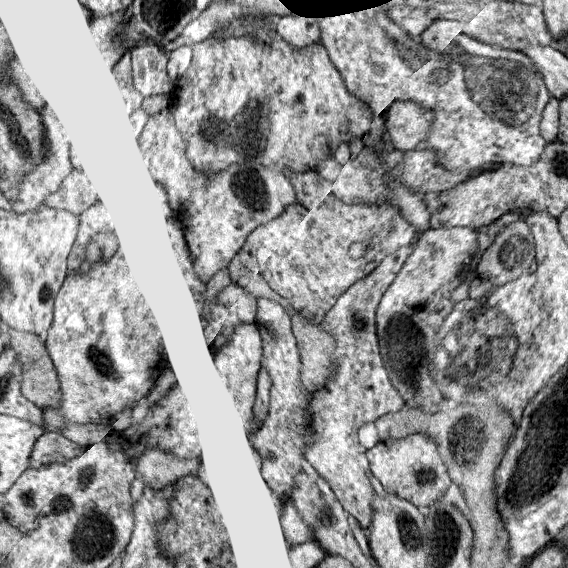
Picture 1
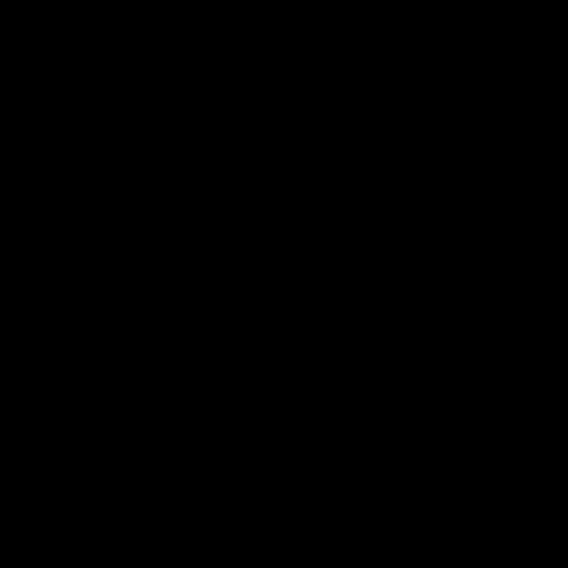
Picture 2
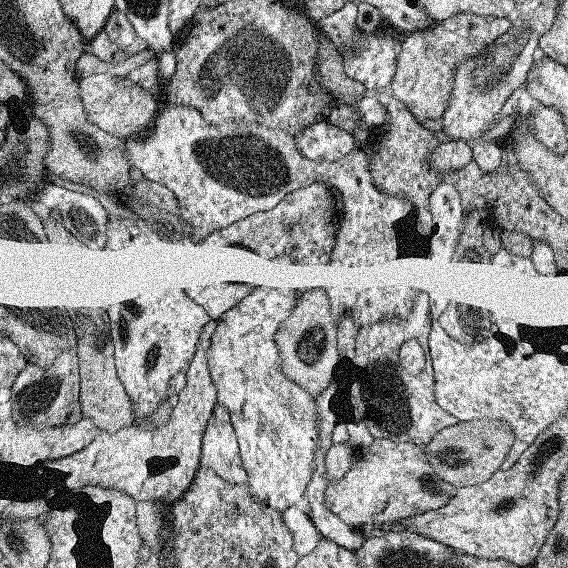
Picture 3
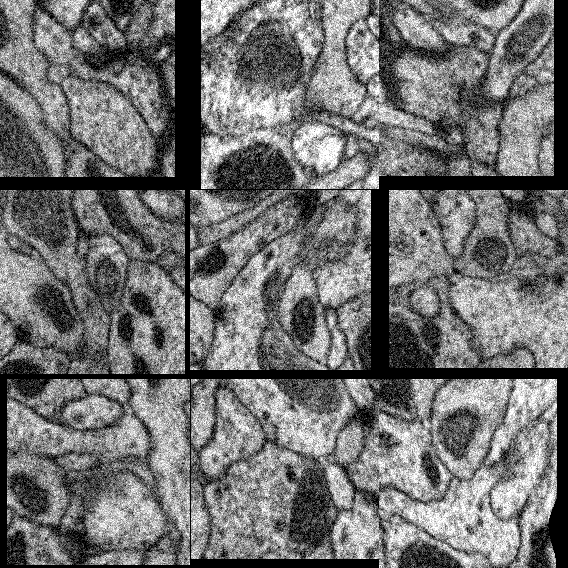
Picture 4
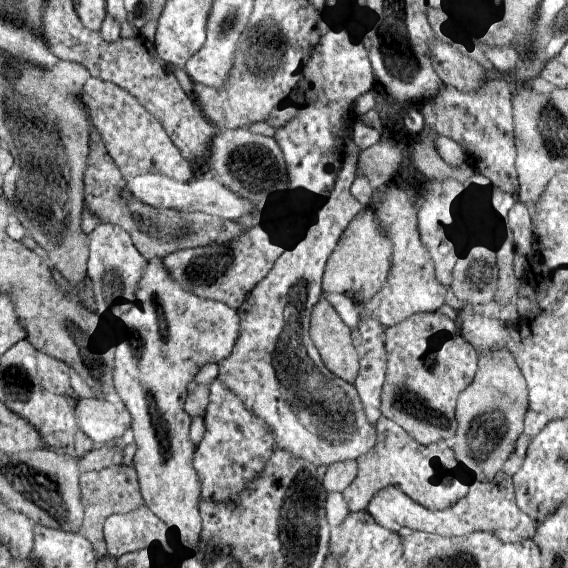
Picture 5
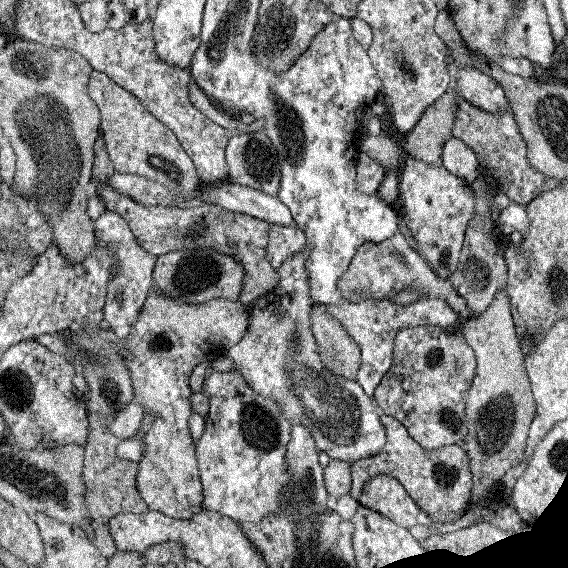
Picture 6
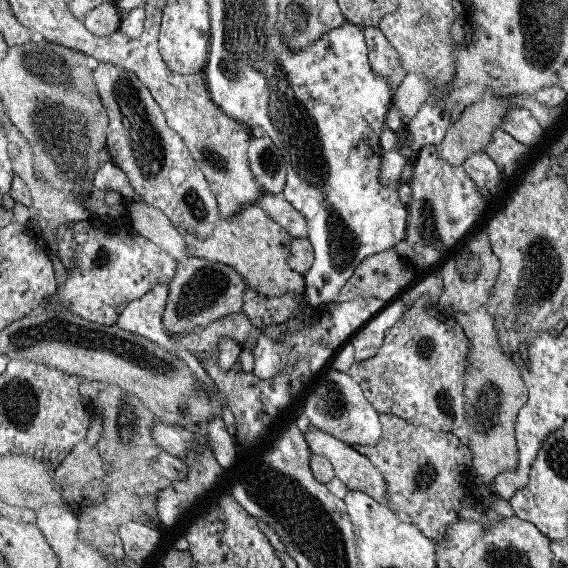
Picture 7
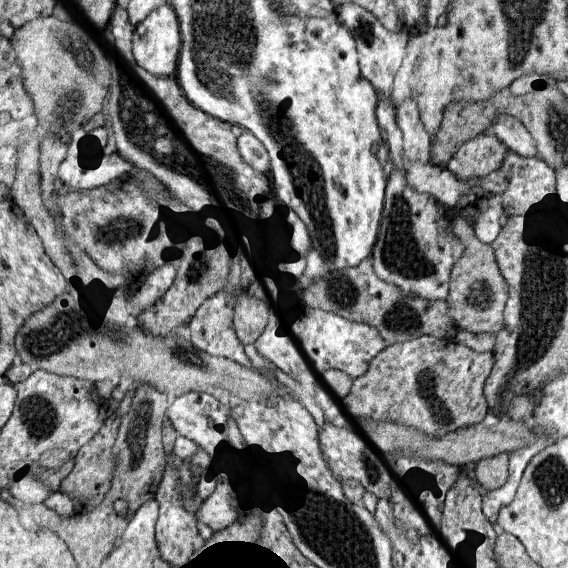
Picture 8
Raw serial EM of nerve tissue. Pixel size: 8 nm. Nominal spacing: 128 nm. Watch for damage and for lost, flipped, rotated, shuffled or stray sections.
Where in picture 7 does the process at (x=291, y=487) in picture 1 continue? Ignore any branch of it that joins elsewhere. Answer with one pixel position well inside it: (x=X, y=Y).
(x=336, y=405)

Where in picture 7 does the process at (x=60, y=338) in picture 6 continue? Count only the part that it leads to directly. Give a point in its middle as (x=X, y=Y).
(x=129, y=448)

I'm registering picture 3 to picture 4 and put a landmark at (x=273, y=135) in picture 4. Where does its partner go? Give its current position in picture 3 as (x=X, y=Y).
(x=267, y=124)

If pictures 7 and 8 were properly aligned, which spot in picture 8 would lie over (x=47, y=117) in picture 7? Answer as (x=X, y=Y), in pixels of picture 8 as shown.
(x=46, y=94)

